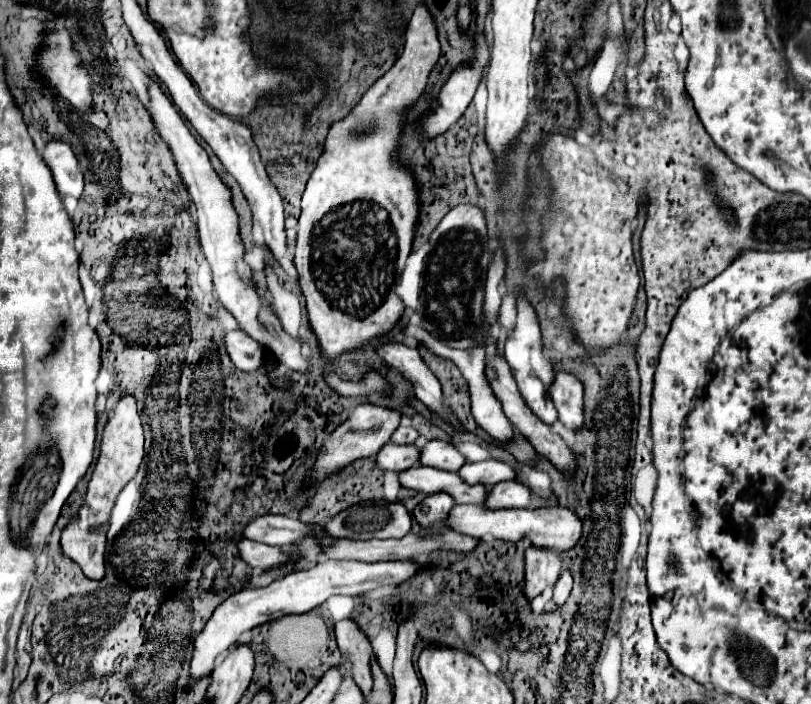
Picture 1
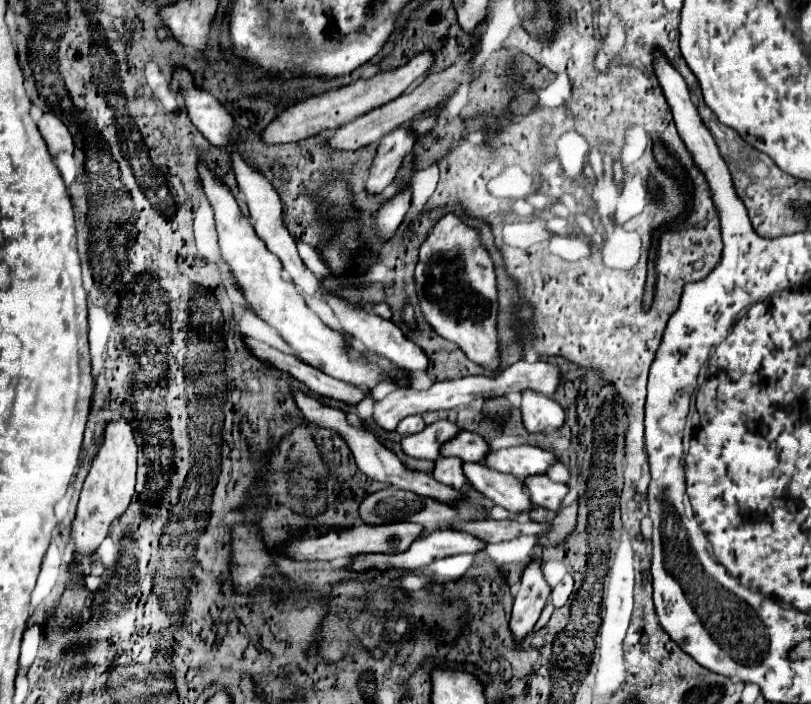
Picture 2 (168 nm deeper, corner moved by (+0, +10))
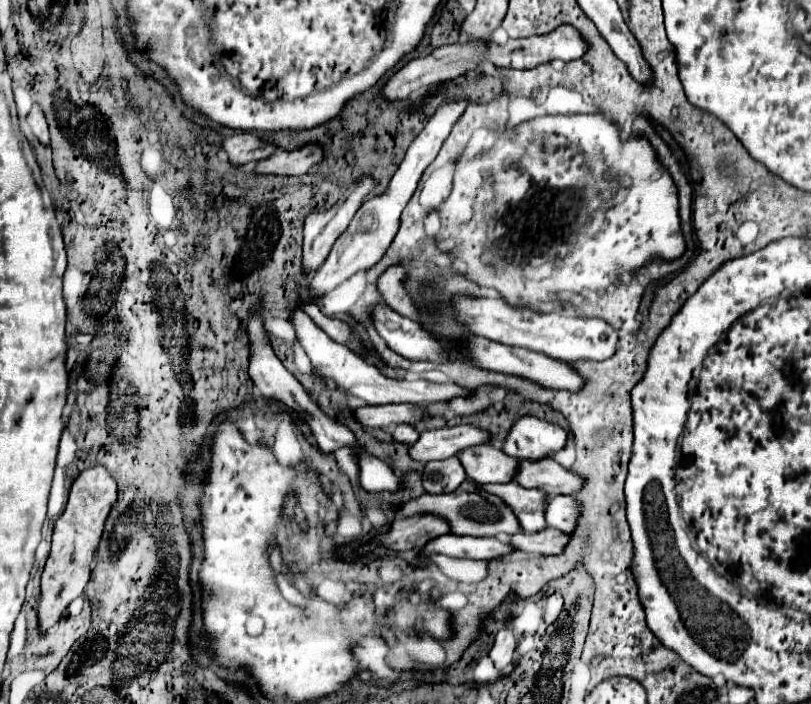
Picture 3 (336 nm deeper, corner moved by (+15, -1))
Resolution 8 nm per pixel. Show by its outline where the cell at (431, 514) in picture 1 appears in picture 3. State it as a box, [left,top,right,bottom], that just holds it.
[423,456,467,494]

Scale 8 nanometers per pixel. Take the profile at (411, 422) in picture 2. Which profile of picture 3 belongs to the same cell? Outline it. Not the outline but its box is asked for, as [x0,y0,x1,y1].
[393,424,419,444]

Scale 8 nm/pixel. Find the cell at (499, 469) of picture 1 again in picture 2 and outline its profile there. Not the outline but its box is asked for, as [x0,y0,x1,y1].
[486,445,558,481]

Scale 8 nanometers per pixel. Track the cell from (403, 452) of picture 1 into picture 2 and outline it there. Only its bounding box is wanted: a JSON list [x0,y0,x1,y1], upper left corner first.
[402,419,462,459]

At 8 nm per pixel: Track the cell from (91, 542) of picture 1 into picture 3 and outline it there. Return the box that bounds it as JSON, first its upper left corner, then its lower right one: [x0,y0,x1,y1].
[39,464,117,632]

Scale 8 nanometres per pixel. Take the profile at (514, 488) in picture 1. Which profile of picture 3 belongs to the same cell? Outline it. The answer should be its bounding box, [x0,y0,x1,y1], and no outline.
[545,496,579,534]

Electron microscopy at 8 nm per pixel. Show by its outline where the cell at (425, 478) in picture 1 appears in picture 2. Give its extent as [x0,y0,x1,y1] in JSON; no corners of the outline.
[464,463,536,517]

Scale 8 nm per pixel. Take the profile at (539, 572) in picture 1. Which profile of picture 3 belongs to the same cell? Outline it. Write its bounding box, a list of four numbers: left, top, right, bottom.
[489,618,517,672]

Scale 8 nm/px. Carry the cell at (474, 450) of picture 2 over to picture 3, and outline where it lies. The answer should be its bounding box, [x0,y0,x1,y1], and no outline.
[457,444,517,484]

